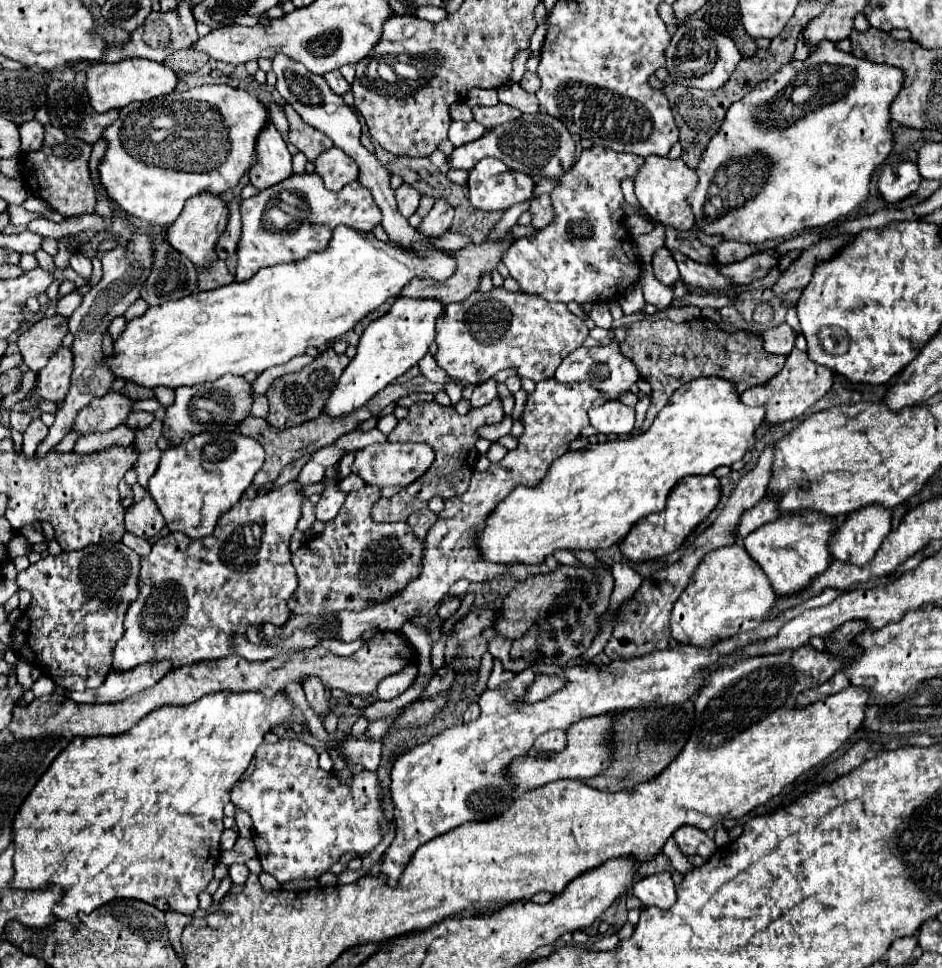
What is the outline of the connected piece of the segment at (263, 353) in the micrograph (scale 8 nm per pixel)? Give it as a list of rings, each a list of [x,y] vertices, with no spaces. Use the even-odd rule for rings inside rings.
[[[337,226],[333,240],[325,252],[307,256],[297,264],[277,264],[261,268],[257,276],[245,282],[231,282],[217,290],[193,292],[185,298],[165,302],[149,308],[143,316],[127,322],[125,330],[113,342],[113,354],[103,358],[115,378],[133,382],[145,388],[179,388],[195,386],[203,382],[213,382],[223,374],[245,376],[247,372],[265,372],[271,366],[285,364],[295,356],[305,354],[307,346],[321,346],[343,336],[369,312],[379,308],[387,298],[397,298],[399,290],[411,278],[433,278],[447,280],[455,270],[455,260],[445,250],[429,250],[417,254],[413,250],[403,250],[393,246],[393,242],[383,244],[373,234],[363,234],[349,226]]]

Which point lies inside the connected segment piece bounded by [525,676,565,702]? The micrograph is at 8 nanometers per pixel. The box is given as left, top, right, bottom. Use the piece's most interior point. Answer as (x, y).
(543, 685)

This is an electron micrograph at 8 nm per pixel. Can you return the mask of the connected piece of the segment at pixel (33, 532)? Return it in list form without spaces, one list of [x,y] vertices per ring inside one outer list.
[[[38,521],[25,525],[21,532],[31,543],[42,543],[45,540],[42,525]]]

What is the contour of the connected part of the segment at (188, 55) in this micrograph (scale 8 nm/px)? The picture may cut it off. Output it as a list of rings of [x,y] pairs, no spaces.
[[[185,48],[185,50],[179,50],[179,52],[171,54],[163,64],[165,64],[167,68],[171,68],[171,70],[177,74],[179,82],[181,82],[183,74],[193,74],[193,72],[197,72],[199,68],[205,66],[207,60],[209,60],[209,56],[205,56],[203,52],[193,52],[191,48]]]

